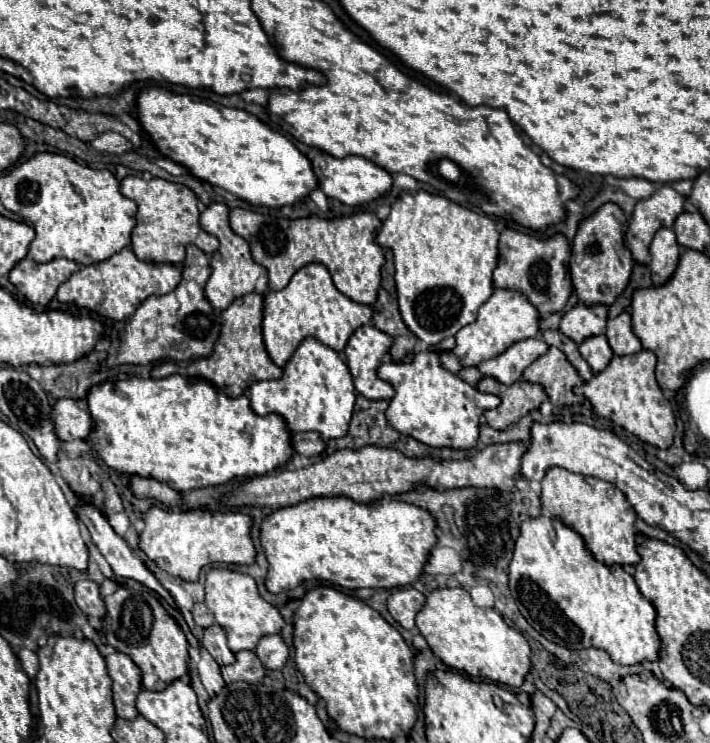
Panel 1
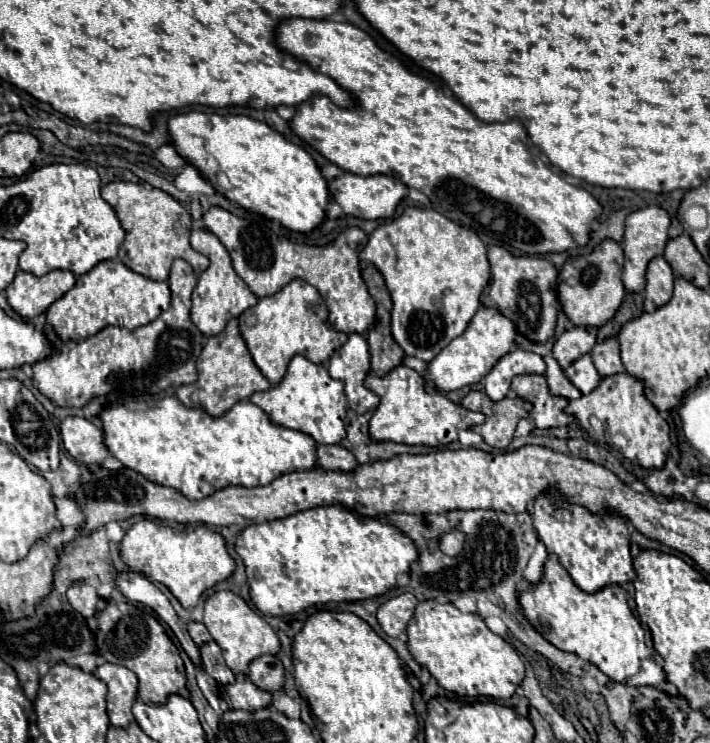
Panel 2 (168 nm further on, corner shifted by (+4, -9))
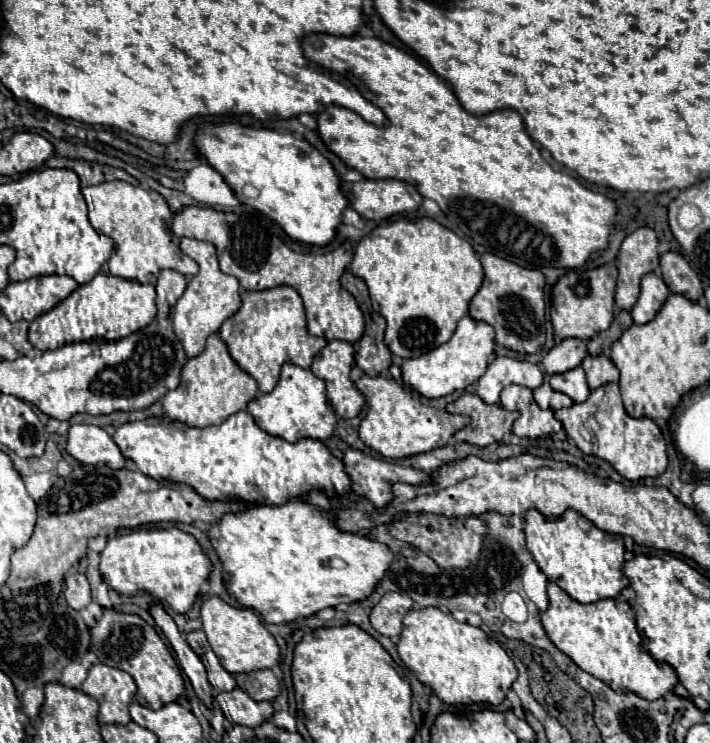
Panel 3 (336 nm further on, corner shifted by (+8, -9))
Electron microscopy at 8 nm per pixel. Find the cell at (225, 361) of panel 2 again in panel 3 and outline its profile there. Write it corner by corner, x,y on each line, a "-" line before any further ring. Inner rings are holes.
214,332
206,340
206,348
202,354
190,358
182,368
182,382
176,390
170,390
164,398
164,416
170,420
180,420
190,426
210,426
224,422
230,414
240,412
246,408
246,404
256,398
258,384
256,380
244,372
230,356
228,346
222,342
220,334

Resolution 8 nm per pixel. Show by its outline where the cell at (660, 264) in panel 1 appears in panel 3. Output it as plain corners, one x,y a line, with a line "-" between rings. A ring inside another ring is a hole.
654,272
646,274
642,278
640,298
634,304
634,308
632,308
634,324
646,324
646,322
650,322
656,316
656,312
660,310
660,306
664,304
664,300
666,300
668,294
670,294
670,290
668,290
666,282
658,274
654,274

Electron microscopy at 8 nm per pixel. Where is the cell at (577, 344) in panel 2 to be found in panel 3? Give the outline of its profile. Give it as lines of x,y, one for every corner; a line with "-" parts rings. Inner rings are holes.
564,338
544,356
544,360
542,360
544,370
548,374
560,374
560,372
580,366
588,352
586,344
588,342
580,340
580,338

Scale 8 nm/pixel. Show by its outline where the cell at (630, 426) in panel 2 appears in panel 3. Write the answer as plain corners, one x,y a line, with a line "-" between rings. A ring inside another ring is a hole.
546,374
542,386
538,386
534,390
534,400
538,402
538,406
542,410
556,410
554,416
562,422
566,434
576,442
576,446
584,454
594,454
598,458
608,460
624,478
638,480
638,478
646,478
646,476
664,474
664,470
668,466
668,456
666,456
666,442
664,442
660,428
650,418
630,418
630,414
626,414
622,398
620,398
620,386
616,382
610,382
606,386
592,390
592,394
586,402
574,404
574,400
570,396
554,390
550,386
550,376
-
590,416
594,416
600,426
600,430
596,434
592,434
592,430
588,426

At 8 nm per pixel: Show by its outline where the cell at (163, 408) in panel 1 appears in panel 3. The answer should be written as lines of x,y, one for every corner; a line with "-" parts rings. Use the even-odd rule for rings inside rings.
242,410
232,416
228,416
222,424
206,426
206,428
192,428
184,422
164,422
158,416
126,422
116,428
112,440
118,444
120,452
132,460
142,474
150,474
150,478
158,480
170,480
170,482
182,482
192,486
202,498
208,500
244,500
250,504
284,504
288,500
294,500
302,494
308,494
310,490
326,490
328,496
346,494
350,490
350,478
344,472
342,460
330,454
330,450
320,442
312,438
302,438
300,442
286,442
278,436
270,436
268,432
260,430
254,422
254,418

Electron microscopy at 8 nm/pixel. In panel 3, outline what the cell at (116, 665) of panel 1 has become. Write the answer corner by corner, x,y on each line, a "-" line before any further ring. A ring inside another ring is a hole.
96,664
90,668
82,684
82,692
90,694
100,704
100,724
128,724
128,706
136,694
134,678
118,668

